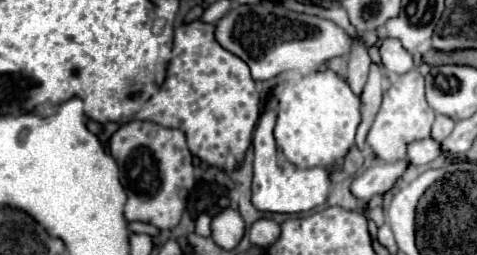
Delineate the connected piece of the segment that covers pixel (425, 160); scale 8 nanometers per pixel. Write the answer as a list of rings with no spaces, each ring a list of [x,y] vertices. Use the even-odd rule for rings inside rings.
[[[422,139],[408,145],[408,159],[412,165],[428,165],[442,155],[442,145],[436,139]]]

